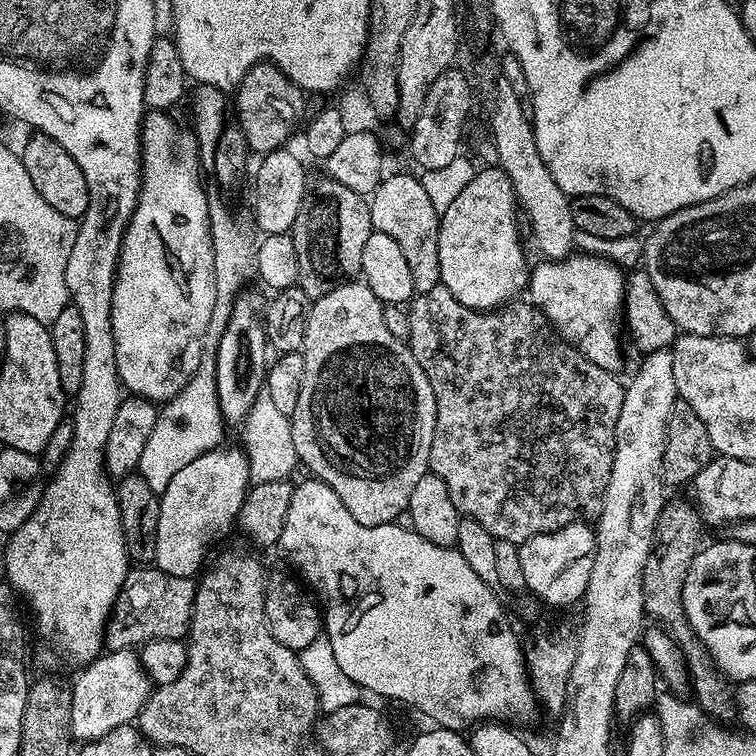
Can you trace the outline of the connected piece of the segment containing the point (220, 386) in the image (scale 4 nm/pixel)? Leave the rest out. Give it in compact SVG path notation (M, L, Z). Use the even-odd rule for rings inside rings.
M241 291L236 301L232 303L232 313L228 319L227 326L220 339L215 341L214 355L216 358L216 400L220 404L220 415L224 417L229 425L239 425L252 409L252 403L256 397L261 395L264 386L264 374L266 365L270 360L270 349L268 339L264 333L264 306L265 297L260 297L256 292Z

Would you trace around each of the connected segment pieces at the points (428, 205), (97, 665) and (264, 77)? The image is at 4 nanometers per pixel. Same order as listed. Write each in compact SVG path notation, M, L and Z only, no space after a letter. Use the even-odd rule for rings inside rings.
M396 172L393 176L385 175L368 200L370 222L375 231L390 234L398 242L406 263L410 265L410 278L414 278L414 293L434 290L440 283L438 266L438 234L440 233L441 209L436 208L428 188L416 176L407 176Z
M123 648L117 652L108 650L96 657L91 664L83 665L79 669L80 677L71 681L72 709L68 715L70 732L77 741L87 742L102 738L102 734L110 734L123 724L132 724L140 715L140 707L148 700L150 681L147 672L144 671L140 657L135 651Z
M270 62L256 64L242 78L234 93L235 123L242 130L244 140L253 153L263 154L285 147L288 135L296 123L299 125L300 111L304 108L305 93L286 74L282 74Z

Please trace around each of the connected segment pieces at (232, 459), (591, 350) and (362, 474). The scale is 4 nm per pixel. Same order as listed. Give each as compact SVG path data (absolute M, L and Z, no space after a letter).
M239 447L212 448L182 466L170 478L170 486L159 493L155 567L166 574L195 577L208 547L218 543L237 523L249 487L248 457Z
M569 254L564 257L562 260L550 260L547 258L541 259L539 262L540 265L533 267L531 269L530 275L528 277L528 287L526 289L527 295L529 296L531 303L535 304L541 312L547 316L549 322L552 324L552 327L572 345L573 348L578 348L580 353L586 357L590 362L594 362L594 366L602 366L602 370L616 374L619 373L619 368L624 364L624 356L620 353L620 336L616 333L616 320L621 319L622 309L624 307L624 281L626 279L625 273L622 271L620 273L620 268L616 264L611 264L604 256L576 256L577 254Z
M353 282L351 284L343 284L334 290L330 290L330 294L322 294L314 301L311 301L308 309L308 321L306 322L306 338L304 339L303 353L306 362L306 370L302 373L302 390L298 394L298 407L294 409L292 415L292 437L294 438L294 450L296 451L297 461L301 465L304 464L309 468L311 475L317 480L326 482L326 486L330 486L330 490L334 490L334 494L338 494L338 498L342 498L342 506L346 506L346 510L350 510L350 514L354 514L354 522L362 522L362 526L382 526L383 524L391 524L399 521L401 517L408 511L408 503L410 502L410 494L414 491L414 485L417 484L418 478L426 475L428 470L428 459L430 458L430 446L434 442L434 430L436 429L436 403L434 402L434 390L430 386L430 382L426 378L426 374L422 370L422 366L418 366L418 362L414 358L411 348L407 343L398 338L394 338L394 334L390 334L390 330L386 330L386 321L382 318L382 310L384 305L378 298L374 298L374 290L370 290L362 282Z

